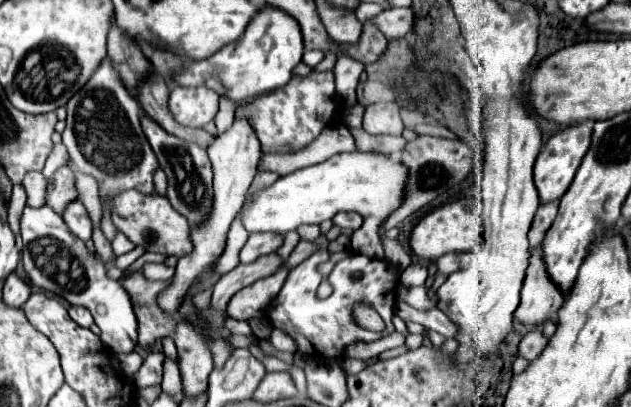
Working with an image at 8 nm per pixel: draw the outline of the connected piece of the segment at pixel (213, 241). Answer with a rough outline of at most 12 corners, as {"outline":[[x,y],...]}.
{"outline":[[246,119],[208,147],[214,207],[192,229],[194,251],[178,259],[158,305],[178,311],[226,233],[262,157]]}

